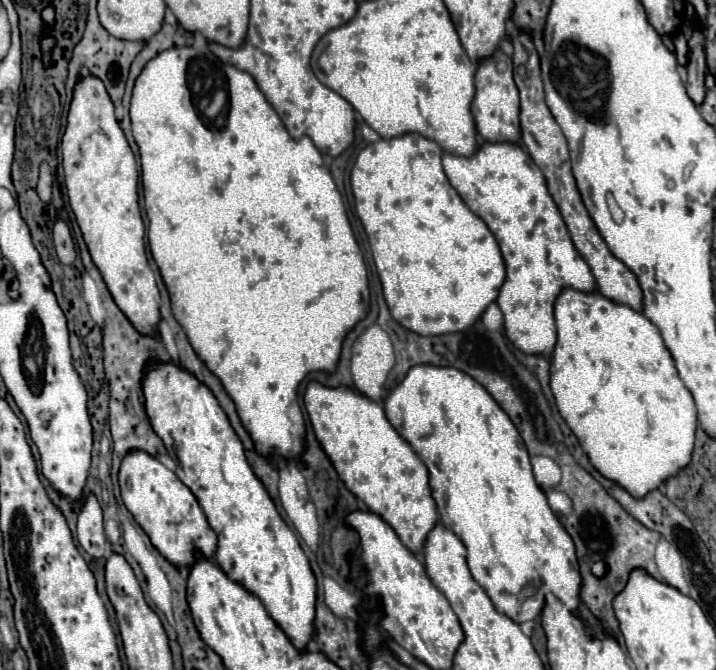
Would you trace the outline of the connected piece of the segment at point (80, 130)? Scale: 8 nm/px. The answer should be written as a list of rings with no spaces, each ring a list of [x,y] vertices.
[[[84,77],[74,87],[74,99],[70,103],[68,125],[62,137],[62,165],[66,173],[66,189],[68,201],[74,211],[76,223],[82,231],[82,237],[88,245],[90,257],[98,267],[112,299],[120,307],[120,311],[132,321],[134,329],[142,335],[158,335],[160,321],[160,293],[156,287],[154,271],[148,265],[146,249],[144,249],[144,221],[138,207],[138,169],[134,153],[120,129],[120,123],[114,117],[114,105],[96,77]]]

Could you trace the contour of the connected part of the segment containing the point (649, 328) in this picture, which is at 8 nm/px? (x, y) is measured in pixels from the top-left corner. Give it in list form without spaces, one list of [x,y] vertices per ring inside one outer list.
[[[564,289],[556,299],[554,319],[558,343],[552,355],[550,387],[560,415],[602,477],[616,481],[620,487],[628,489],[632,497],[644,497],[644,493],[658,489],[692,461],[694,433],[698,427],[692,393],[678,377],[674,359],[658,327],[632,307],[618,305],[598,291],[582,293]]]

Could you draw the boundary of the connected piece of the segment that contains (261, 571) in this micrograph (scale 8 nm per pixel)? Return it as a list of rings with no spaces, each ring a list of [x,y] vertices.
[[[172,363],[148,365],[142,389],[146,395],[146,413],[150,417],[152,429],[164,441],[168,455],[176,461],[178,479],[194,493],[202,511],[208,517],[208,525],[218,535],[218,551],[214,555],[214,561],[220,565],[228,579],[254,593],[266,607],[272,621],[292,641],[292,645],[298,651],[304,651],[308,641],[316,635],[316,629],[312,629],[312,621],[316,617],[316,579],[296,535],[284,523],[264,485],[252,473],[244,457],[244,447],[234,429],[230,427],[226,413],[206,385],[202,385],[194,375]]]

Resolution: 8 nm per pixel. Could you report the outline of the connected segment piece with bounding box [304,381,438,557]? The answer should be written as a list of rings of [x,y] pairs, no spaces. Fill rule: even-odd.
[[[316,381],[306,387],[304,405],[316,439],[346,487],[372,513],[380,515],[396,531],[400,541],[420,557],[428,533],[438,523],[430,475],[414,449],[396,433],[396,429],[392,429],[384,415],[384,407],[352,389],[330,389]]]

